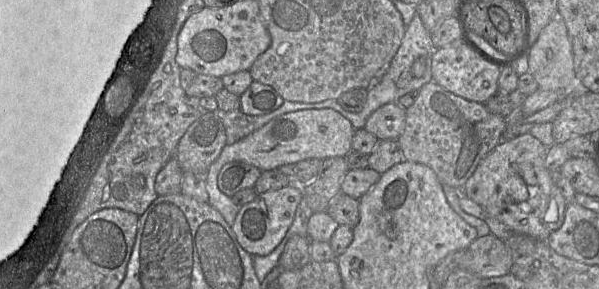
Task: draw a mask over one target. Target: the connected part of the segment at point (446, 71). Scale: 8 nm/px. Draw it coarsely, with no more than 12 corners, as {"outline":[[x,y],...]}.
{"outline":[[459,41],[431,54],[433,82],[484,104],[501,69]]}

